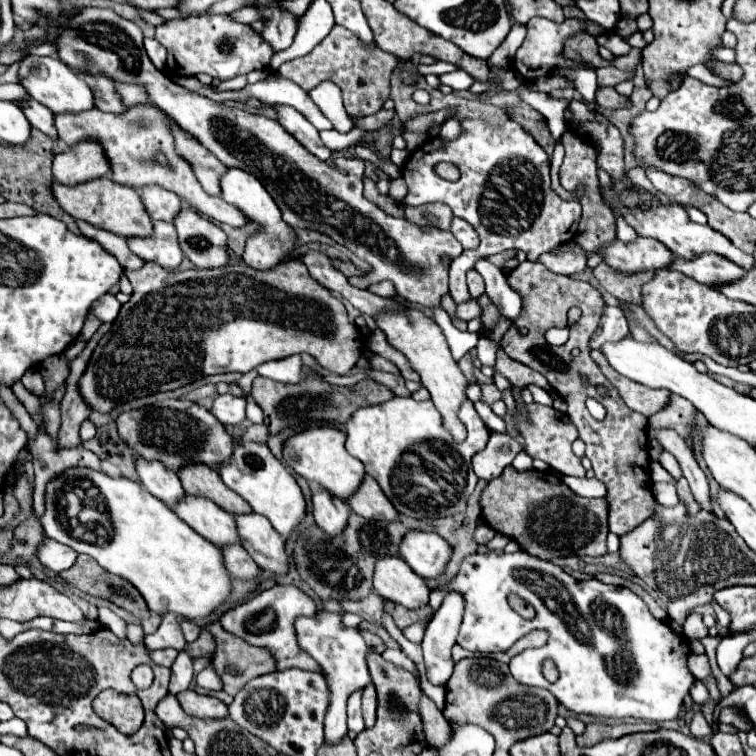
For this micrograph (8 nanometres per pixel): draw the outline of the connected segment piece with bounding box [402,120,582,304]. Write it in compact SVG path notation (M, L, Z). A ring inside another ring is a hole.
M462 120L462 134L456 140L430 138L412 152L402 166L402 178L408 184L402 206L442 202L450 206L454 216L470 222L480 236L478 248L464 250L450 264L450 294L456 304L470 300L466 272L472 270L478 260L504 250L524 250L528 260L536 262L540 254L570 242L574 234L578 234L582 216L580 202L562 200L550 188L550 162L546 152L534 136L514 120L502 126L490 126L482 120ZM438 162L456 164L462 176L456 182L442 180L434 172Z

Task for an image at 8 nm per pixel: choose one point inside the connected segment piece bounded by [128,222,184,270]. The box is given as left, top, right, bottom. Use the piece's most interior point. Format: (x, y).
(162, 247)

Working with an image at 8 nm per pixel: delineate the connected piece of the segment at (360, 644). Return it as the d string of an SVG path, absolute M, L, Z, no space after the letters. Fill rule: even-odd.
M320 610L314 618L298 618L296 622L296 634L298 644L302 650L306 650L324 670L324 678L332 690L330 710L326 712L326 734L324 742L326 746L338 746L342 738L348 734L346 728L346 698L358 688L364 688L370 684L370 674L366 666L366 644L362 634L356 628L344 628L340 624L340 614L332 614L326 610Z

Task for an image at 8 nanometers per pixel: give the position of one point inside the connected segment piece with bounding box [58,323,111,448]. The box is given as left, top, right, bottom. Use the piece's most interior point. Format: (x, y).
(73, 411)

